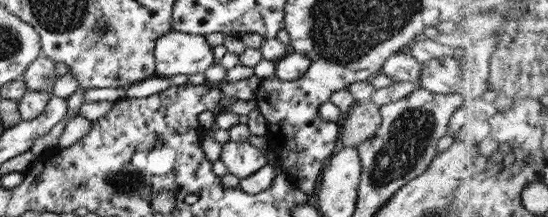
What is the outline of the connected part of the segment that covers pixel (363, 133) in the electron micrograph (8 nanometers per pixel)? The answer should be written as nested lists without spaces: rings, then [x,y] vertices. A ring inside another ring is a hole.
[[[369,101],[355,103],[339,123],[342,147],[356,148],[376,132],[379,124],[380,115],[376,104]]]

